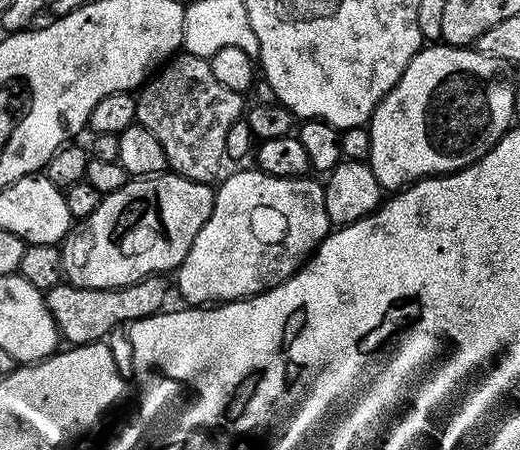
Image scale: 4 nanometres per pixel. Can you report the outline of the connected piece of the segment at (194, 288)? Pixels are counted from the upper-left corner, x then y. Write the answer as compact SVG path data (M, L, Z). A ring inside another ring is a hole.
M252 169L252 171L235 171L223 184L218 184L213 213L209 217L209 221L205 221L201 233L197 233L197 237L185 257L185 261L177 269L179 295L183 298L182 302L187 305L232 303L234 299L248 299L250 295L260 295L262 291L268 291L277 285L281 285L290 275L296 275L299 272L299 268L315 254L315 250L318 249L321 241L333 227L329 217L326 215L324 184L322 182L318 183L317 180L311 178L286 179L285 177L273 177L258 169Z

